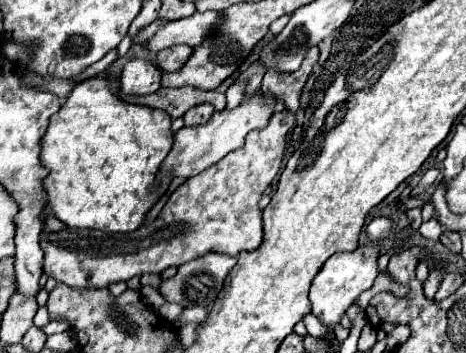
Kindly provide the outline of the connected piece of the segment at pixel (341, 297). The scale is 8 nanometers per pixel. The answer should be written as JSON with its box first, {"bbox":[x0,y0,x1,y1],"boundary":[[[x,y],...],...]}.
{"bbox":[310,217,392,327],"boundary":[[[378,217],[372,219],[372,223],[366,227],[368,233],[368,245],[358,247],[352,253],[336,253],[332,255],[324,267],[320,269],[320,273],[314,277],[312,287],[310,287],[310,301],[312,301],[312,313],[326,325],[326,327],[334,327],[338,325],[340,317],[346,313],[346,309],[356,301],[356,297],[370,289],[376,275],[378,275],[378,257],[380,257],[380,243],[384,237],[390,235],[392,229],[392,221],[386,217]]]}

